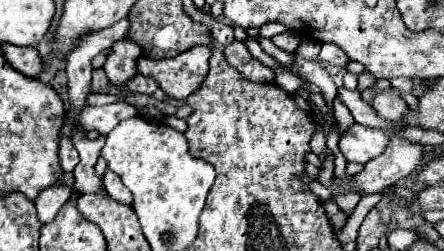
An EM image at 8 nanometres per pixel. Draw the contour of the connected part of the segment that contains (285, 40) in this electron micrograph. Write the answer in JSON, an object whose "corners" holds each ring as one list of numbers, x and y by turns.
{"corners":[[284,31,284,33,276,35,276,37,272,37,272,41,274,41,276,47,280,47,286,53,294,53,296,47,298,47,298,43,300,43,300,39,292,31]]}

